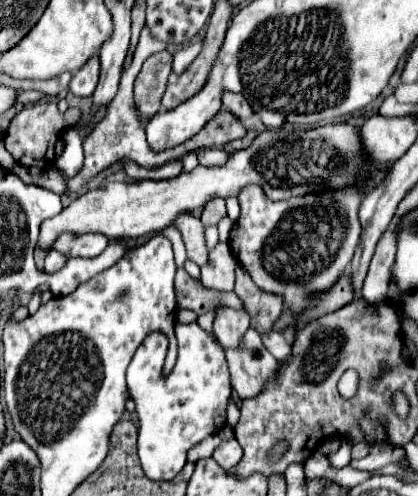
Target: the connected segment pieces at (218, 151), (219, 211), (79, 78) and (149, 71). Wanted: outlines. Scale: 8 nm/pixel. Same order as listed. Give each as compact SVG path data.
M208 148L208 150L196 150L198 162L204 166L216 166L216 164L224 164L228 158L228 152L222 148Z
M216 198L204 206L204 210L202 210L204 226L216 226L222 218L226 218L226 204L222 198Z
M94 56L92 60L88 60L88 66L84 66L80 72L76 72L70 80L68 90L76 96L90 96L98 84L98 56Z
M168 50L156 52L144 62L134 82L134 102L140 114L154 116L156 110L160 110L160 98L166 90L166 80L170 72L172 72L172 54Z

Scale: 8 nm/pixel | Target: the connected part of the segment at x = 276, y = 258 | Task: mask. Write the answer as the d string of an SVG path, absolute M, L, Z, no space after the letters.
M246 186L240 196L240 218L234 222L230 232L230 248L236 260L248 270L254 284L265 292L274 292L284 296L284 306L292 312L302 312L304 302L310 294L318 294L330 288L338 276L348 268L352 254L360 240L360 222L358 222L358 206L362 202L360 190L342 190L342 192L322 192L308 196L294 196L288 200L272 202L266 198L260 186Z

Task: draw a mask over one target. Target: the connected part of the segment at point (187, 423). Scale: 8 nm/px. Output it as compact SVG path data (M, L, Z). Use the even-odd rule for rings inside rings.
M194 324L175 325L178 360L168 376L148 382L148 338L136 350L128 372L128 394L138 414L138 456L150 480L172 480L186 464L186 454L210 434L218 434L226 424L226 408L232 396L230 372L224 348L214 336Z

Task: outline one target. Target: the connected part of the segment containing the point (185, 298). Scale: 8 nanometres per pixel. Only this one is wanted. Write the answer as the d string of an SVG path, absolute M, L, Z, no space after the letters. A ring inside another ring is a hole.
M184 268L176 270L176 280L174 280L174 290L176 290L176 300L180 308L194 310L196 314L204 314L220 306L224 302L230 308L244 310L244 302L236 296L236 292L216 292L208 290L200 284L200 280L194 280L192 276L186 274Z

